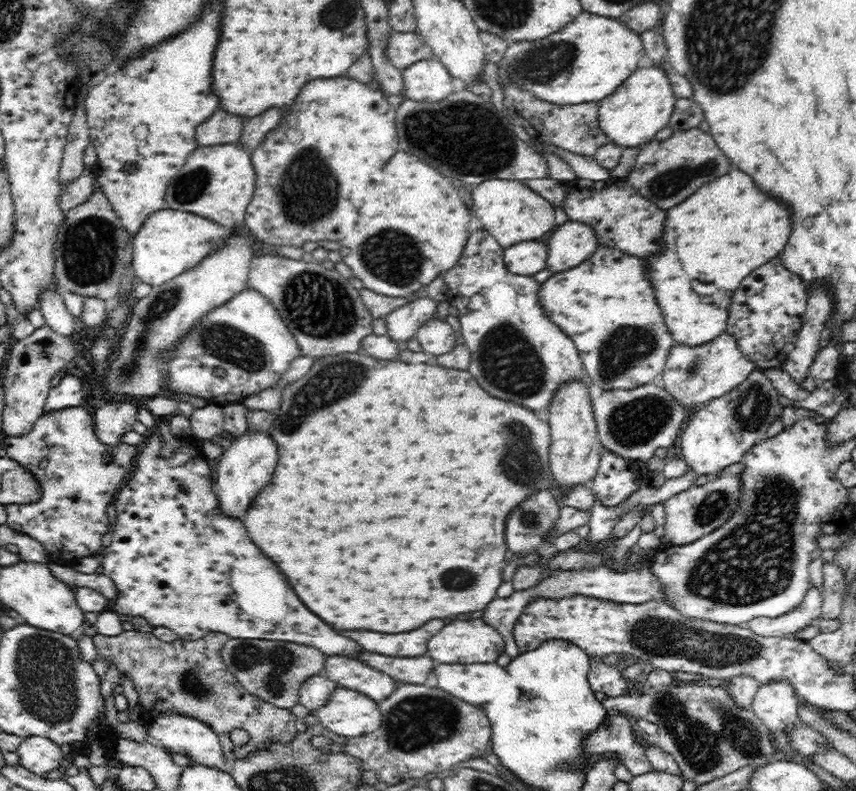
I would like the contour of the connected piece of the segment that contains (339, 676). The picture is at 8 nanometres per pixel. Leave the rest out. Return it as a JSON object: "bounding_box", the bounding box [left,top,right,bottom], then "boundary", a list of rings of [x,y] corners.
{"bounding_box":[324,655,401,704],"boundary":[[[343,655],[328,656],[324,676],[337,686],[357,690],[378,704],[386,702],[386,698],[401,685],[384,672]]]}

